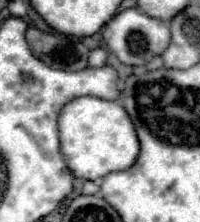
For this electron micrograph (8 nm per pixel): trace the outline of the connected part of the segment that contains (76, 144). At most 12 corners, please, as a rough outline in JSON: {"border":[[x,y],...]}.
{"border":[[74,98],[58,118],[64,160],[98,180],[138,158],[118,100]]}

